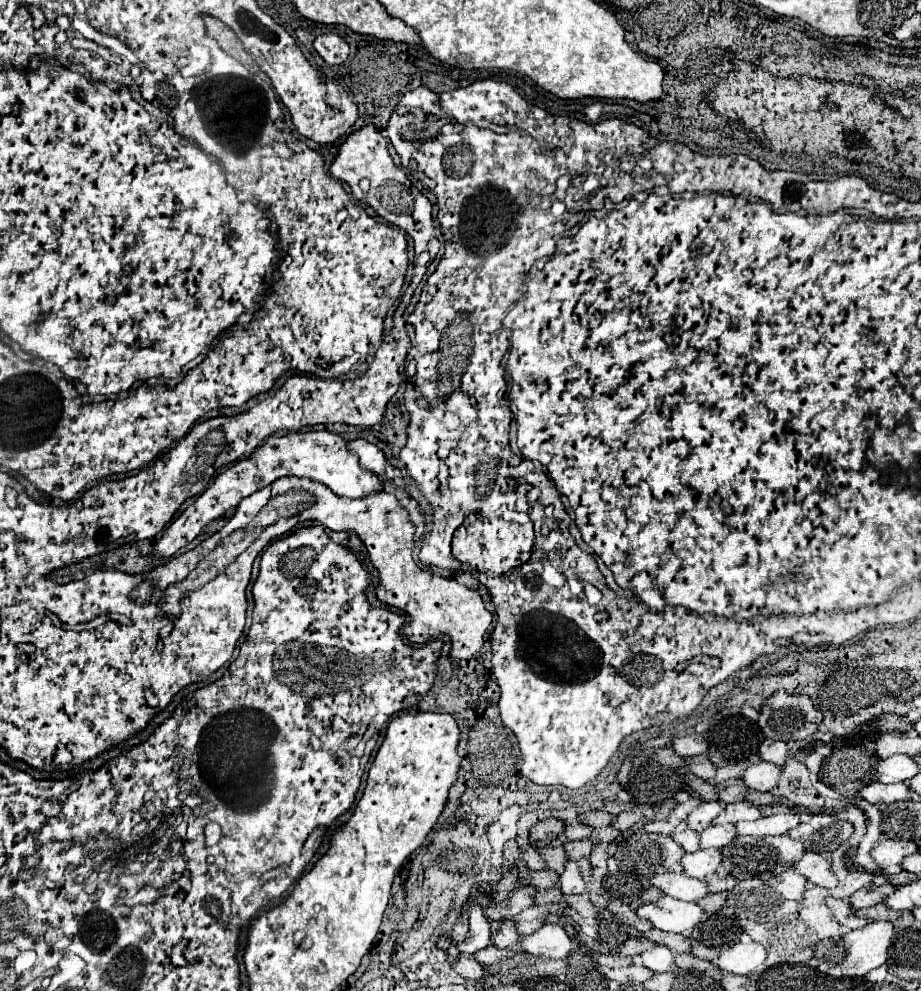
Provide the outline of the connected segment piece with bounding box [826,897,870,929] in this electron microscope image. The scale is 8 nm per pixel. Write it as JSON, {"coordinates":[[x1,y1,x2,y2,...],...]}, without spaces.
{"coordinates":[[826,897,826,905,830,907,832,915,836,917,836,921,840,921,844,927,848,929,860,929,860,927,866,927,870,923,870,919,864,919,864,917,858,917,854,913,854,909,850,907,848,901,844,899,834,899,834,897]]}

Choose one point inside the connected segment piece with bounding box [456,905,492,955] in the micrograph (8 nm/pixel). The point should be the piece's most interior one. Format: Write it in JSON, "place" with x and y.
{"place":[480,936]}

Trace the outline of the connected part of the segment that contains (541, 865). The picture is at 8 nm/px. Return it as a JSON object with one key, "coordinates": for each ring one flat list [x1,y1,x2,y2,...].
{"coordinates":[[528,847,524,853,522,853,522,859,526,861,526,865,528,865,528,869,546,869,546,861,542,859,542,855,538,853,538,849,534,849,534,847]]}

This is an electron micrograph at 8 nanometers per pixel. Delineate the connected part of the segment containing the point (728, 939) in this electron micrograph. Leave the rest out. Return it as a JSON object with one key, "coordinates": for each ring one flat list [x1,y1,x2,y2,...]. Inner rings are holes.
{"coordinates":[[726,891,710,893,700,899,698,905,702,905,708,913,708,921,700,925,698,935,692,935,692,953,700,959,714,961,716,953,740,941,744,929,734,911,728,907]]}

